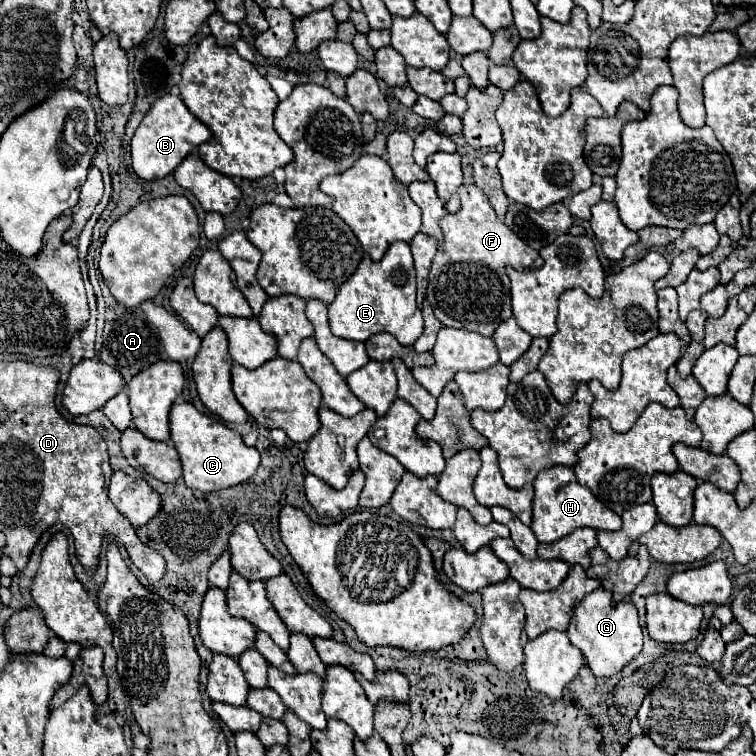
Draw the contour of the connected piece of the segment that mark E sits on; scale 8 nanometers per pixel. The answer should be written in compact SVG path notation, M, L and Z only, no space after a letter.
M394 242L380 262L372 262L370 256L364 254L356 272L348 278L348 282L344 282L344 286L340 286L334 302L328 306L328 318L330 318L332 334L338 338L364 342L372 334L390 332L400 344L404 344L404 346L414 344L418 340L418 336L422 334L424 318L416 306L416 274L414 274L414 262L412 262L412 254L410 254L410 246L406 242Z

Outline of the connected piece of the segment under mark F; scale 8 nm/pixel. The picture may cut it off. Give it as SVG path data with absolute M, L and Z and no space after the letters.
M462 184L458 188L462 208L456 214L444 214L440 218L440 228L444 232L444 240L438 246L438 252L434 256L430 278L428 278L428 290L426 300L434 308L434 316L450 328L464 328L474 330L482 336L492 336L500 322L512 318L512 306L510 306L510 278L506 276L506 266L512 266L516 270L520 268L532 268L540 260L538 250L532 250L532 246L524 244L492 210L486 194L474 186L474 184Z

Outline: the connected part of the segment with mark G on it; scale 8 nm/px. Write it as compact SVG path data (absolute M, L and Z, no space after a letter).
M604 588L590 592L574 608L574 626L568 626L570 642L586 658L586 666L594 676L614 676L618 674L634 656L642 650L642 628L638 624L638 610L632 602L612 602L612 594Z

